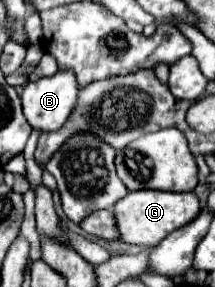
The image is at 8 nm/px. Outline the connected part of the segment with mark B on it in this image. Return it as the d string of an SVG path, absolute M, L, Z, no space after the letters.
M57 71L53 77L27 83L21 93L23 115L39 133L63 127L77 103L77 81L71 71Z

